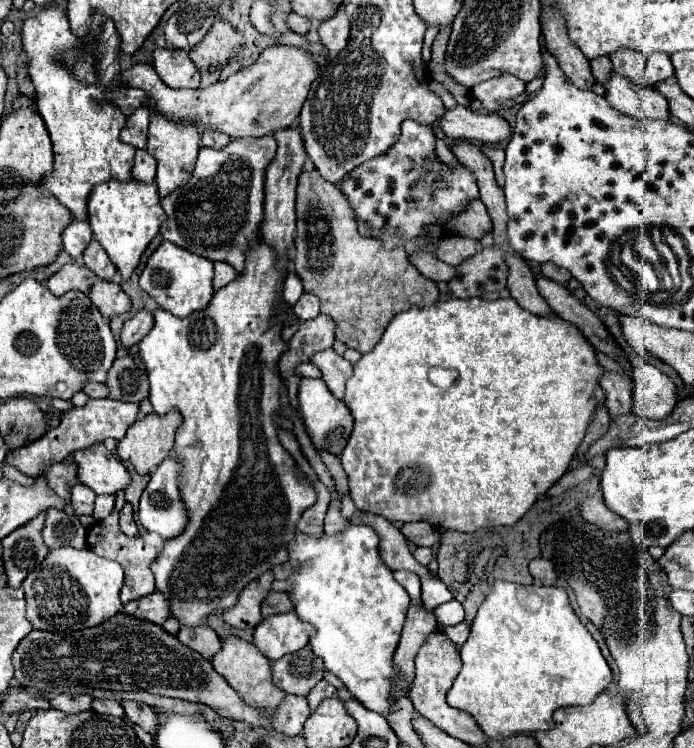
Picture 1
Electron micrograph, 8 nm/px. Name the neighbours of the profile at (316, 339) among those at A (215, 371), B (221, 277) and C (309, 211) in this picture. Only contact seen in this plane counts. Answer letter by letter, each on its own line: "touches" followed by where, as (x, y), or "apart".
A: touches (277, 364)
B: apart
C: touches (333, 321)

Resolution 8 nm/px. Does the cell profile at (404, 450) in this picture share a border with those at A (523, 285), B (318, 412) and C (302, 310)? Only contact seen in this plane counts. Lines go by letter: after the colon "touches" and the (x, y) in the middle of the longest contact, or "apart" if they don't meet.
A: touches (531, 311)
B: touches (352, 425)
C: apart

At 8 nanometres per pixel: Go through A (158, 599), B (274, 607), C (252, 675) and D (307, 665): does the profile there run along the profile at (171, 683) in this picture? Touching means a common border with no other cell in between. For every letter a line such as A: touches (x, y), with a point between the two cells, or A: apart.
A: touches (140, 617)
B: apart
C: touches (240, 695)
D: touches (295, 694)

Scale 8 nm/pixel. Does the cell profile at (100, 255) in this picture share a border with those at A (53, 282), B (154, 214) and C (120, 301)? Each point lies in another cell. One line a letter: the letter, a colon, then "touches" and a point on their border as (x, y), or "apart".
A: touches (89, 269)
B: touches (107, 254)
C: touches (106, 279)

